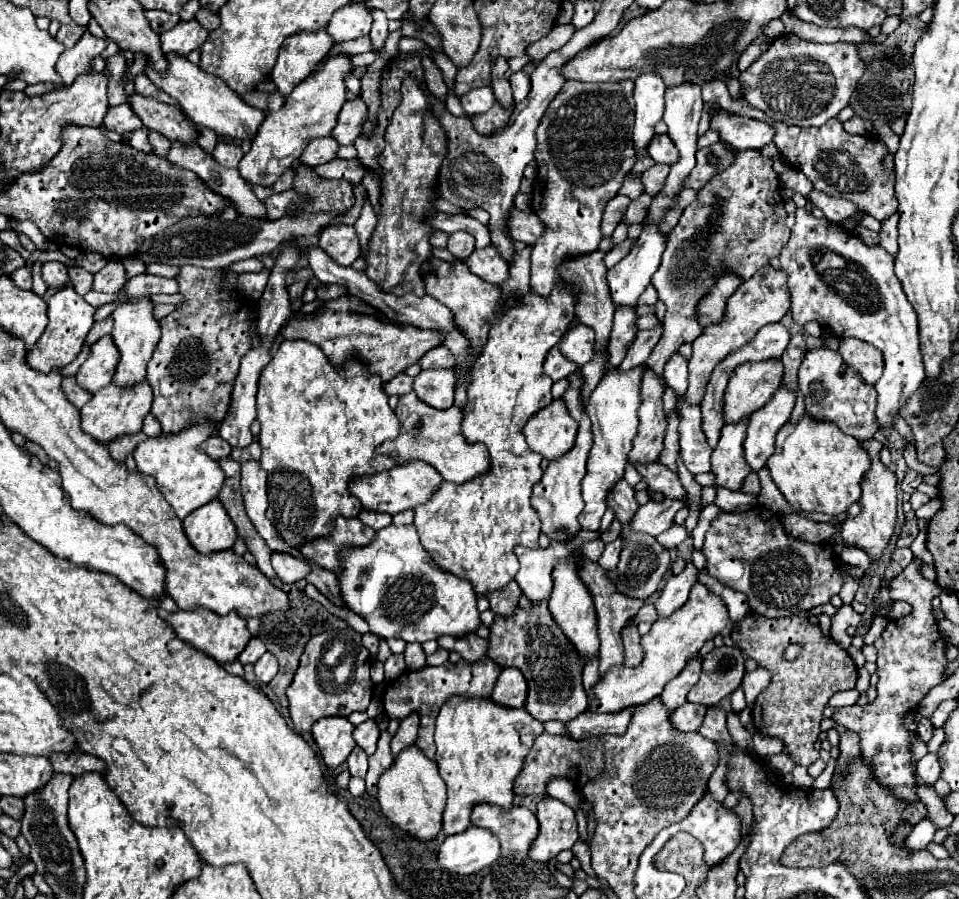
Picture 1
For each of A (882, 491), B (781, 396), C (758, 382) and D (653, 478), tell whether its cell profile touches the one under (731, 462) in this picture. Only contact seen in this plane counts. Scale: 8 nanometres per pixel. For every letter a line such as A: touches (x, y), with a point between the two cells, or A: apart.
A: apart
B: touches (743, 447)
C: touches (736, 422)
D: apart

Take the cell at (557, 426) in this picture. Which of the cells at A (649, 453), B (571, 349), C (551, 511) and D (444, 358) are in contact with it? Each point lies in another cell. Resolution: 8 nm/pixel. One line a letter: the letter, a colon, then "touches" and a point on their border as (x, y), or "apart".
A: apart
B: apart
C: touches (576, 432)
D: apart

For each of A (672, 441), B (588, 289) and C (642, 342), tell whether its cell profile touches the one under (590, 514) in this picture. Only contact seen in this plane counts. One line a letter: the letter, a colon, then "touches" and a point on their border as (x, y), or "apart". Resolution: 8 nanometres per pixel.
A: apart
B: touches (594, 388)
C: touches (629, 369)

